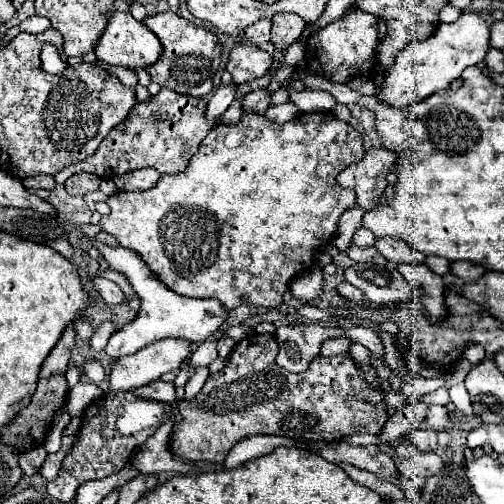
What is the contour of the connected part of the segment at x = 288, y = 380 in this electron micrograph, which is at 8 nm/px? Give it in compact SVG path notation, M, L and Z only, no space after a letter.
M255 333L241 339L231 351L225 369L209 375L203 391L197 393L193 405L189 399L177 401L181 421L169 435L169 451L191 463L223 463L233 445L251 435L285 435L299 441L303 437L305 441L335 443L341 441L345 435L353 435L359 431L377 435L389 419L387 405L383 403L383 391L373 391L369 387L349 355L317 357L303 375L281 371L281 367L277 367L275 363L275 357L277 341L273 339L273 335Z

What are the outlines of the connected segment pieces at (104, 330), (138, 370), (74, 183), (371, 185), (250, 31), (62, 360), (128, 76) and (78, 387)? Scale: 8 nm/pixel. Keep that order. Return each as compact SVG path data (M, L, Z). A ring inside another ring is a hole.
M111 320L103 322L99 328L95 330L90 340L90 346L97 352L104 351L110 336L116 331L116 329L116 325Z
M161 339L135 355L119 359L111 371L111 391L133 391L157 381L167 371L177 371L189 357L191 347L183 339Z
M79 173L79 175L69 177L65 187L67 187L67 193L91 193L91 191L99 189L99 183L101 183L101 179L97 175Z
M371 147L359 163L349 165L337 175L337 183L345 189L355 191L357 205L369 211L383 203L387 173L395 165L395 159L395 151L389 151L385 147Z
M259 19L257 23L253 23L245 29L245 37L251 43L261 45L261 43L269 41L269 31L271 31L271 19Z
M69 323L69 327L65 327L65 331L63 331L61 339L57 341L57 345L53 347L53 351L47 355L47 359L45 359L43 367L41 367L39 377L47 379L47 377L51 377L55 373L65 373L67 371L67 363L71 359L73 343L75 343L75 329Z
M109 66L107 71L112 75L116 75L117 78L124 84L134 87L138 84L137 77L135 77L135 72L120 66Z
M77 383L69 391L67 399L67 410L72 417L82 417L83 411L97 399L103 396L101 389L97 386L86 386L86 383Z

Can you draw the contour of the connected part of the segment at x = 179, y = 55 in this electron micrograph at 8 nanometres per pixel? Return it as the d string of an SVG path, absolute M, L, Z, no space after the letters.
M171 11L151 15L151 17L143 19L143 23L159 37L159 41L163 45L161 59L157 59L157 63L145 67L147 73L151 75L151 81L155 81L161 87L167 87L175 93L181 93L181 95L207 97L207 93L213 89L213 75L219 67L221 49L223 49L219 39L215 37L215 33L211 33Z

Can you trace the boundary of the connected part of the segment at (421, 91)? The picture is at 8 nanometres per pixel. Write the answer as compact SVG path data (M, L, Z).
M465 11L455 23L439 25L437 31L425 39L409 43L405 49L401 49L395 55L393 67L387 69L383 85L377 87L377 99L383 105L401 109L409 107L411 103L419 103L427 99L429 95L447 89L453 81L461 77L461 73L469 65L477 65L485 59L485 51L489 51L489 25L493 19L489 15L477 15L471 11Z

